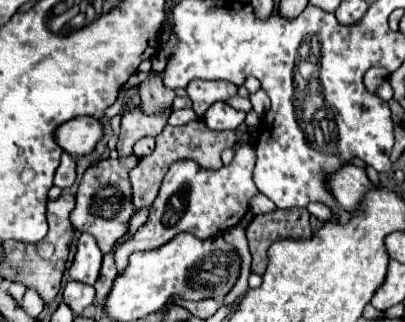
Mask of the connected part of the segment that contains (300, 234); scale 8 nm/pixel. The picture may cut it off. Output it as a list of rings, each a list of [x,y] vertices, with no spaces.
[[[306,208],[274,210],[270,214],[254,216],[252,224],[246,228],[246,238],[252,252],[252,272],[260,276],[266,272],[268,248],[278,238],[308,240],[310,236],[310,212]]]

